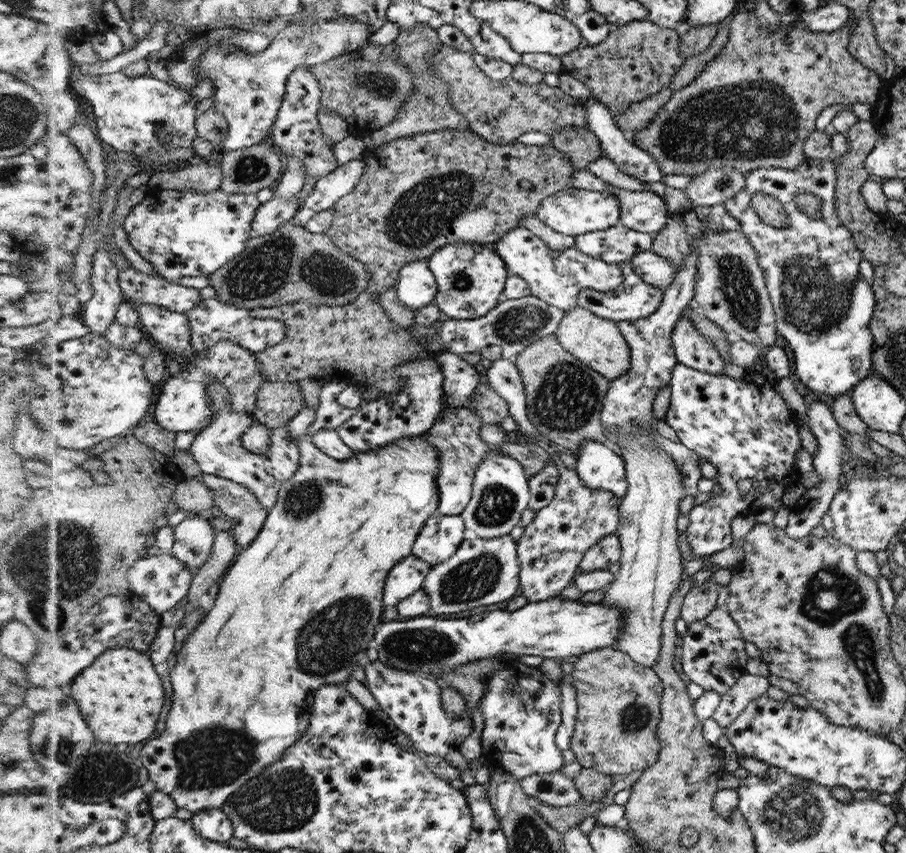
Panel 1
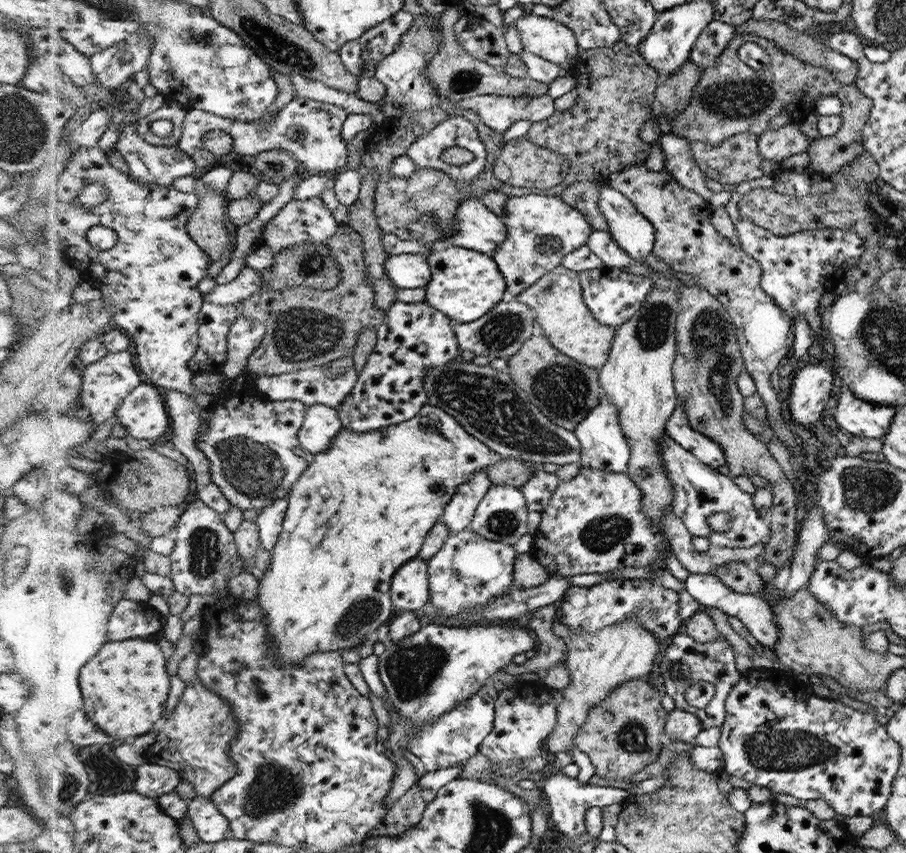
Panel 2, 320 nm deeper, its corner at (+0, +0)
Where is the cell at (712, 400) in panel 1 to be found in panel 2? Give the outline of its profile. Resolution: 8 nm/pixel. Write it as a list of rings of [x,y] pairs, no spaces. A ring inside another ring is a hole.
[[[679,405],[668,418],[666,435],[691,452],[700,462],[713,469],[718,469],[727,462],[723,447],[692,428],[691,424],[688,423],[687,412]]]

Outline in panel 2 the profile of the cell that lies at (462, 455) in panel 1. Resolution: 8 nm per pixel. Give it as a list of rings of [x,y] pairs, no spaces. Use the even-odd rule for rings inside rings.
[[[486,470],[476,472],[468,483],[460,485],[456,495],[448,502],[440,520],[452,533],[469,529],[479,502],[491,490],[491,479]]]

